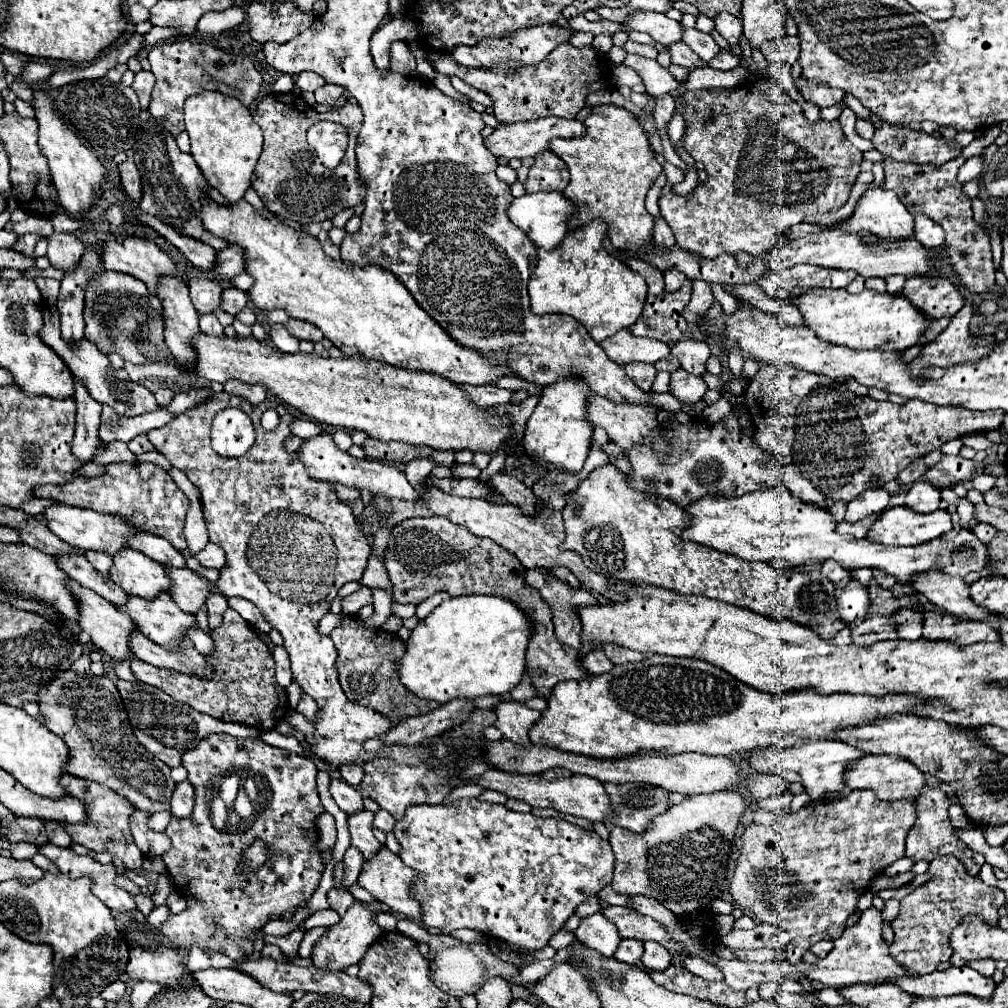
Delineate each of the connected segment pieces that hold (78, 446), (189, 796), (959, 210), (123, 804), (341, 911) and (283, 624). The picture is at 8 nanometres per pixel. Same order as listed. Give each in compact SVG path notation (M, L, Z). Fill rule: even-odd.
M75 383L75 403L77 403L77 429L71 443L73 457L81 463L89 463L99 449L99 417L101 403L95 403L81 383Z
M183 781L175 787L173 799L171 799L171 813L175 817L189 817L195 805L195 789L189 781Z
M957 157L939 167L885 159L883 161L885 187L897 193L897 197L901 199L901 203L907 207L907 211L911 215L925 213L929 219L933 219L935 223L939 223L943 227L947 255L951 259L955 277L967 291L983 295L995 287L995 265L991 259L989 235L985 229L981 229L981 225L977 225L973 221L971 197L967 197L961 191L963 185L957 179L957 171L963 163L965 163L965 157Z
M63 775L59 779L59 783L67 791L67 795L83 801L85 809L87 809L87 821L61 823L65 827L65 831L71 835L71 841L85 845L87 849L91 849L95 853L109 853L113 857L119 857L127 869L137 871L143 863L143 853L133 845L133 839L131 839L129 815L133 813L133 807L127 803L127 799L119 799L119 795L113 795L113 791L107 791L105 787L99 787L97 783L83 781L73 775Z
M333 887L327 893L327 901L331 909L336 911L340 917L343 917L347 911L347 909L354 903L355 899L348 891L345 889L337 889L337 887Z
M215 393L207 403L173 417L165 427L147 431L147 437L173 467L183 471L187 479L199 487L209 541L219 545L227 557L217 587L225 597L243 597L255 603L273 629L281 633L291 657L293 679L319 705L315 741L309 749L315 757L339 769L341 765L373 759L363 743L385 735L397 721L345 697L337 679L335 645L331 637L317 633L317 623L329 613L337 591L345 583L361 579L371 547L363 535L359 535L351 509L337 499L333 485L313 481L299 463L297 453L285 451L283 441L291 435L291 421L293 415L275 399L251 405L235 395ZM223 407L241 407L255 425L257 439L241 457L221 457L209 445L211 421ZM271 407L279 413L281 423L277 429L267 431L259 421L261 411Z

